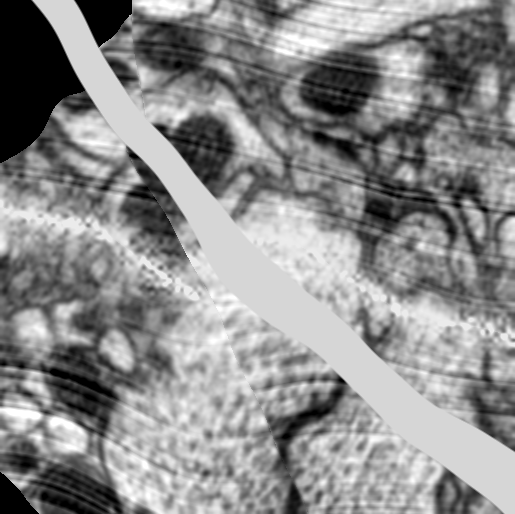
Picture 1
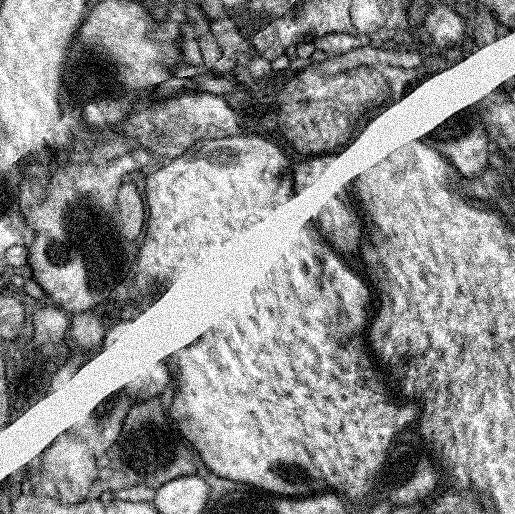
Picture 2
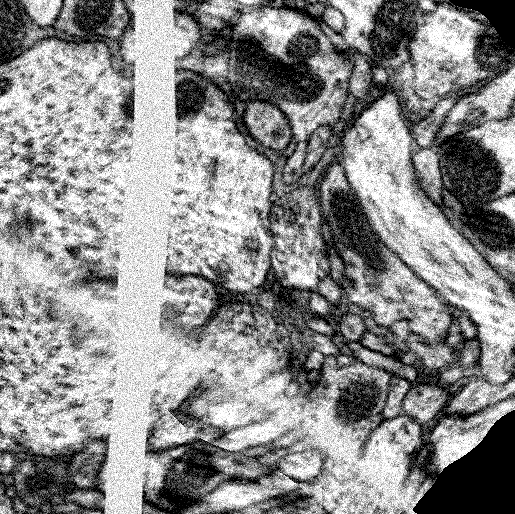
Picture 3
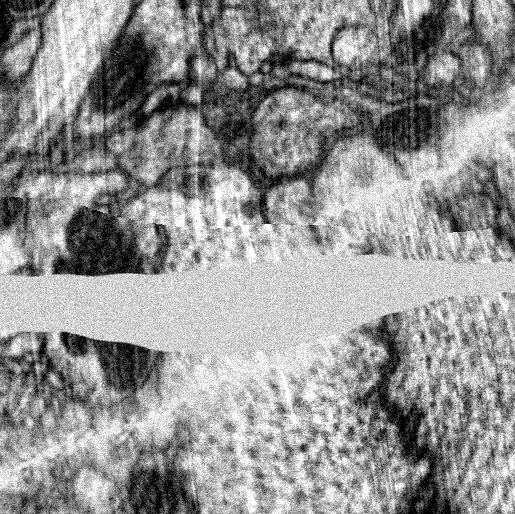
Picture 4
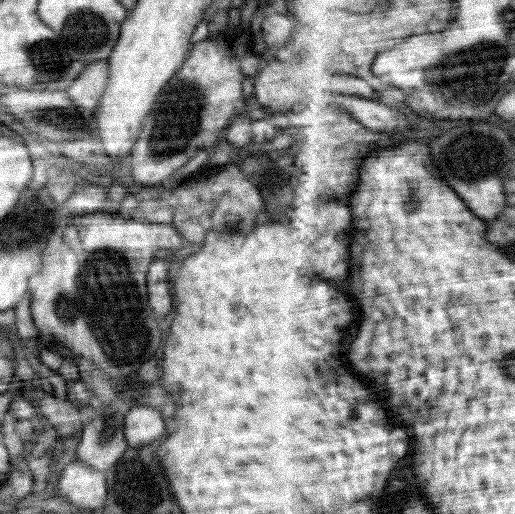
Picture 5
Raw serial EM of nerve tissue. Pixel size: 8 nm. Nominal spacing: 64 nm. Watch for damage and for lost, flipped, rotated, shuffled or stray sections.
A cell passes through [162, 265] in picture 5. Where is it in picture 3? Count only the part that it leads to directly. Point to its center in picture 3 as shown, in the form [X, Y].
[273, 130]

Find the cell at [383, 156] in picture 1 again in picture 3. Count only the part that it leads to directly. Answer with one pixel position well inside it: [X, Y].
[351, 328]

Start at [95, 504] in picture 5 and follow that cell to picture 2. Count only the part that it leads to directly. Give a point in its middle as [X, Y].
[68, 461]

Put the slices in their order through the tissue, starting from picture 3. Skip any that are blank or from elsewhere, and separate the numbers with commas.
3, 2, 4, 1, 5

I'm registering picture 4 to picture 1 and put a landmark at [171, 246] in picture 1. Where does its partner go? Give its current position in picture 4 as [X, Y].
[118, 254]

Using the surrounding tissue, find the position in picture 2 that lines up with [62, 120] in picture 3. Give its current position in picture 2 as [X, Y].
[251, 388]

